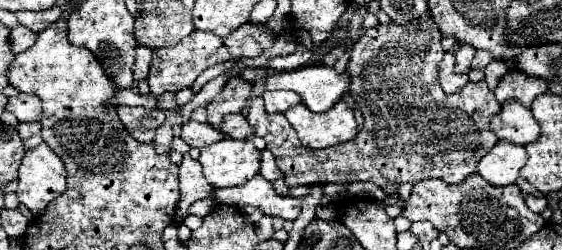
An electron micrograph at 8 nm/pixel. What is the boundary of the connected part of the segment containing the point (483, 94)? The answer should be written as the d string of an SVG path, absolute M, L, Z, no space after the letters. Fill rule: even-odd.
M418 19L418 23L410 23L410 27L378 25L368 29L350 51L350 95L354 97L356 107L364 113L364 127L356 135L352 143L346 147L332 149L310 149L298 141L296 131L286 121L284 113L266 113L262 97L256 97L248 107L248 119L254 125L254 133L266 141L266 149L274 153L278 167L282 167L284 181L288 187L298 185L348 185L352 181L372 181L380 189L390 183L418 183L422 179L440 179L448 185L462 183L466 177L476 173L476 163L482 159L498 141L490 131L490 119L500 111L500 103L494 99L494 93L486 87L486 83L468 81L464 89L454 95L446 95L438 81L438 67L442 63L442 47L440 47L440 31L432 19ZM436 133L464 133L464 149L442 149L442 139L428 141L426 135Z

